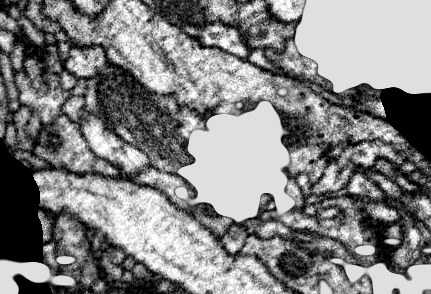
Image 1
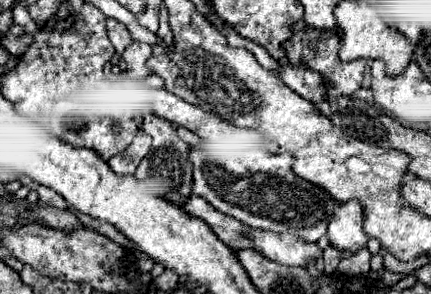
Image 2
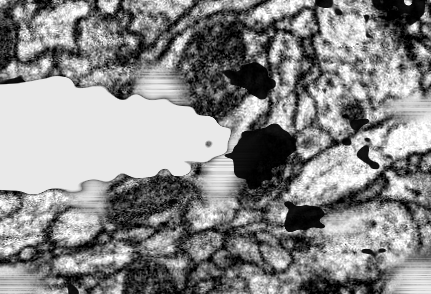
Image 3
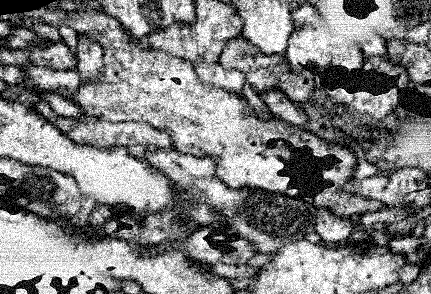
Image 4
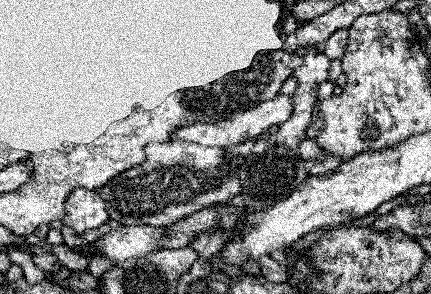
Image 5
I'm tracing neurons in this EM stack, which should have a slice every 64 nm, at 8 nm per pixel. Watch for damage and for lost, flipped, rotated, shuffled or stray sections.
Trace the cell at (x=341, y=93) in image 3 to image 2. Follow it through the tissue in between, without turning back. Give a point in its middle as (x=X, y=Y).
(x=60, y=83)

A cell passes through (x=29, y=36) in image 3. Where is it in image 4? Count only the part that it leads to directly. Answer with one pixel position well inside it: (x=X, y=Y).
(x=314, y=40)

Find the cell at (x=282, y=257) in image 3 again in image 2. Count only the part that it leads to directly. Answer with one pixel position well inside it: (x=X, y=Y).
(x=167, y=280)

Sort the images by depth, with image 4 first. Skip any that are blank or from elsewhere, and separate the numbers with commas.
4, 1, 2, 5, 3

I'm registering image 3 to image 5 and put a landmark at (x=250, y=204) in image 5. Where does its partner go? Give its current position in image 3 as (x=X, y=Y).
(x=245, y=199)

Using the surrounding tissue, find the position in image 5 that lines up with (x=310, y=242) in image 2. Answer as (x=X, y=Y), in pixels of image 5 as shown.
(x=126, y=230)

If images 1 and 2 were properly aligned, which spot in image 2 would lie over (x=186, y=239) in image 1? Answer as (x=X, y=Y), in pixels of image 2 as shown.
(x=148, y=210)

